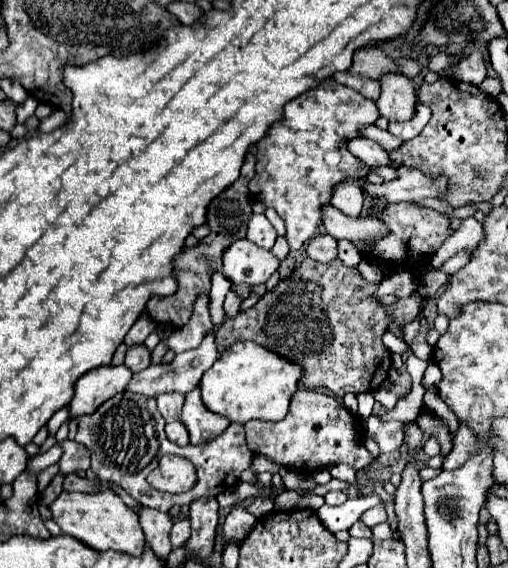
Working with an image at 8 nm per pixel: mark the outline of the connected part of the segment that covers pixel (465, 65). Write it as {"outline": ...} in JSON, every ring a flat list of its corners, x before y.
{"outline":[[478,51,464,57,458,63,458,67,454,67,454,73,452,73,452,79,474,83,474,85,480,85,484,81,484,77,486,77,486,67,484,67,482,53,478,53]]}

